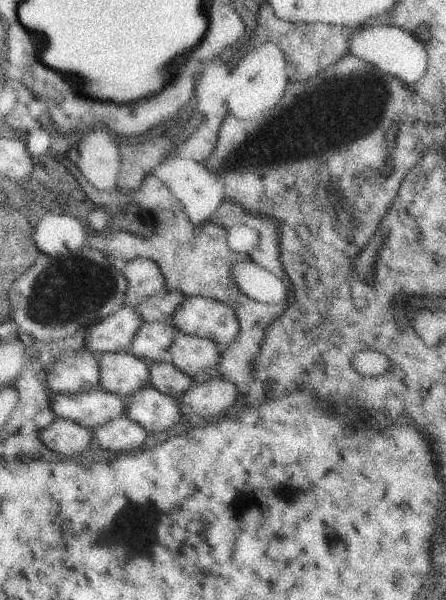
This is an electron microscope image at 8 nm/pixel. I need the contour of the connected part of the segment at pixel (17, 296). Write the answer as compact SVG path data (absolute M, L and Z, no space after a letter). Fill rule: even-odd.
M80 250L65 255L47 255L42 252L28 272L19 276L11 286L7 297L12 306L8 321L17 324L20 339L57 341L68 338L73 332L88 332L108 314L122 308L122 300L128 288L125 274L110 264L105 253L99 250ZM74 256L76 262L74 262ZM76 266L76 272L74 272Z

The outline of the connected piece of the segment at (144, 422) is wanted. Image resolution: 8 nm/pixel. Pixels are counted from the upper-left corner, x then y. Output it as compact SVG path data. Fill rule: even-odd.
M150 386L124 397L130 422L140 424L148 434L168 435L182 431L188 425L182 418L180 404L176 397L168 396Z

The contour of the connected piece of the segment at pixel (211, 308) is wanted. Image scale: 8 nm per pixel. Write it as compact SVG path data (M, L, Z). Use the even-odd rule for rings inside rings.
M185 297L170 318L170 324L184 334L212 339L221 348L230 344L240 332L234 309L206 297Z

